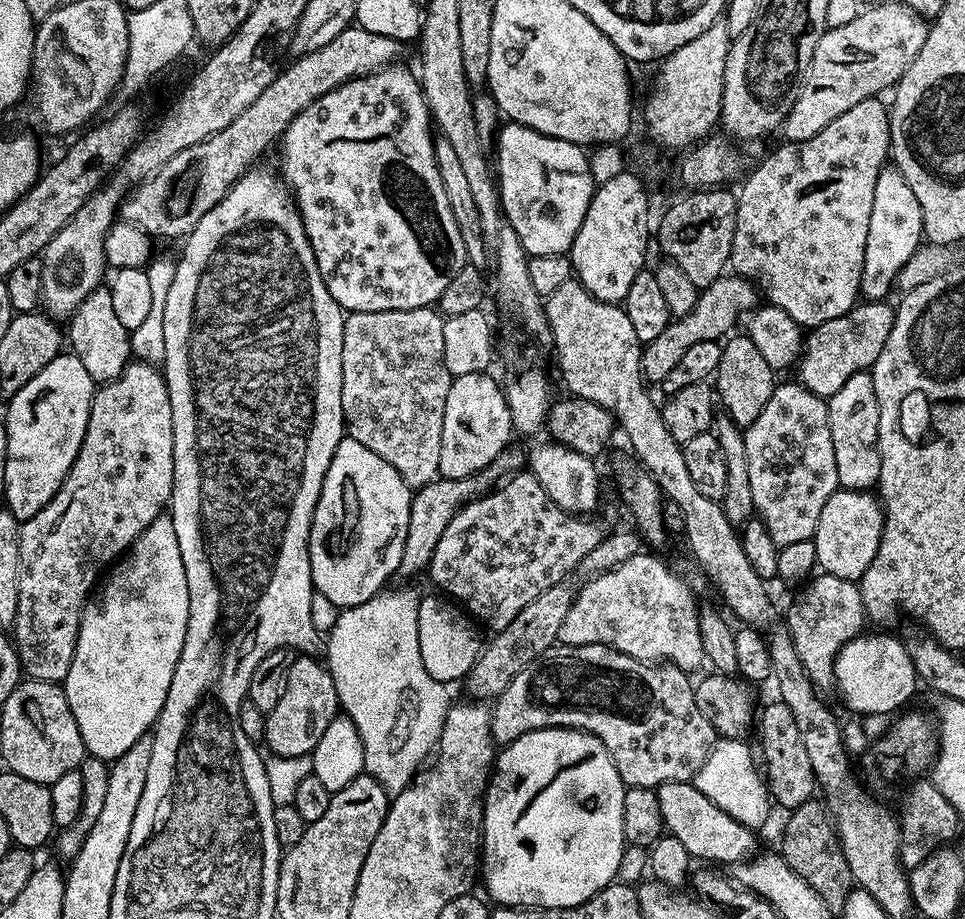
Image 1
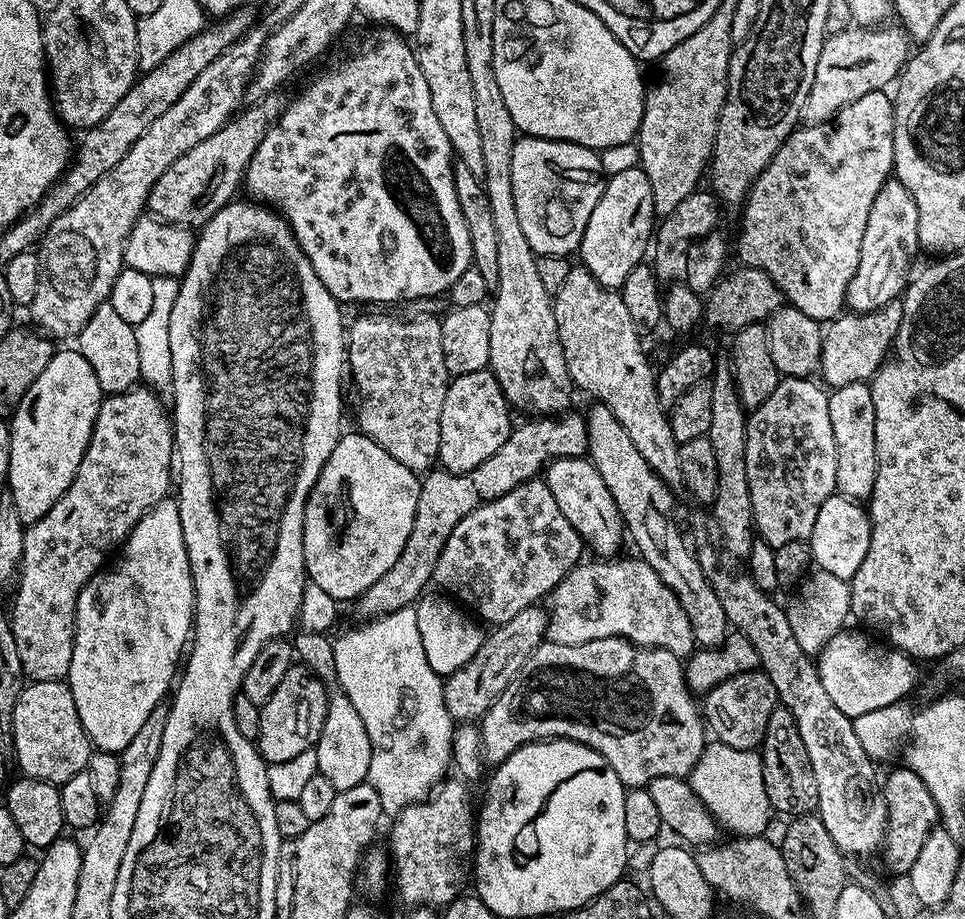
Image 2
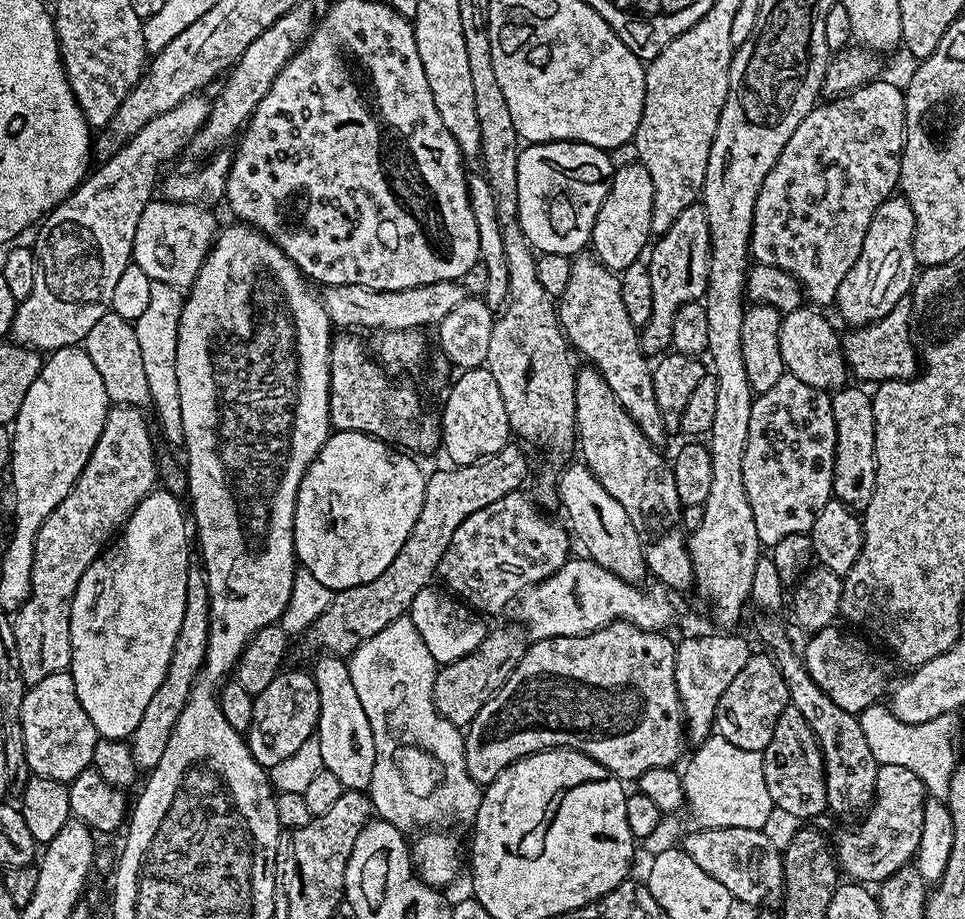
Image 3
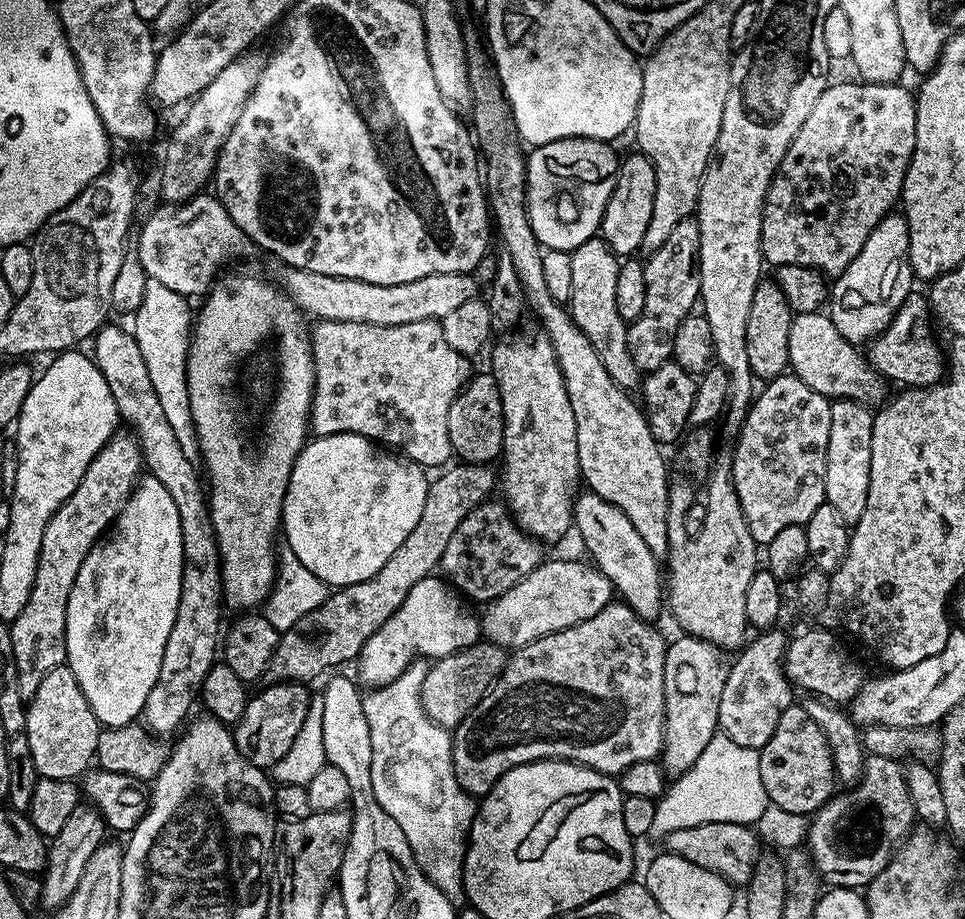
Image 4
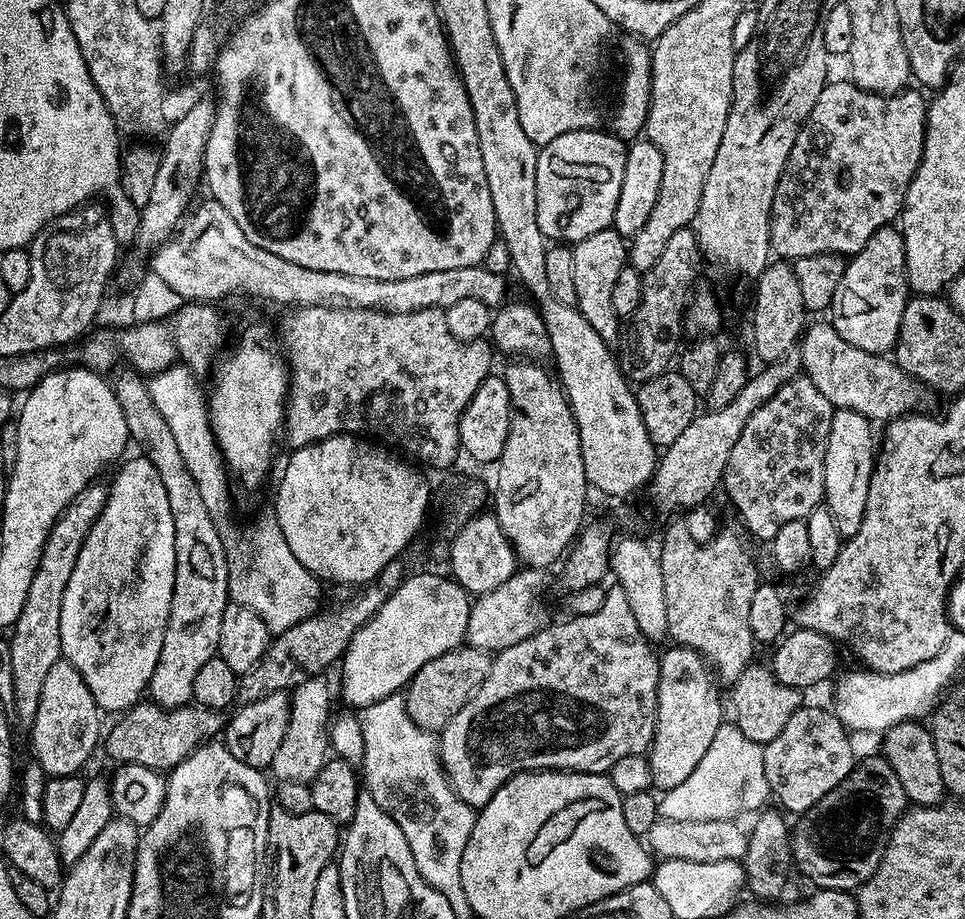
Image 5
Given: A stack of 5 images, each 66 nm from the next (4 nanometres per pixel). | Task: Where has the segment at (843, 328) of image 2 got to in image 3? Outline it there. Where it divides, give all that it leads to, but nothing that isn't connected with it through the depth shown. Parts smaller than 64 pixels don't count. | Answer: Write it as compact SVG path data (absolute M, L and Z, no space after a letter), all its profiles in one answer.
M911 295L903 296L898 302L898 306L894 306L894 310L890 310L890 314L886 314L886 318L878 318L873 324L853 327L849 332L852 333L848 337L846 335L843 337L842 347L848 371L855 379L857 376L860 380L883 382L885 380L911 380L913 376L917 375L918 348L914 343Z

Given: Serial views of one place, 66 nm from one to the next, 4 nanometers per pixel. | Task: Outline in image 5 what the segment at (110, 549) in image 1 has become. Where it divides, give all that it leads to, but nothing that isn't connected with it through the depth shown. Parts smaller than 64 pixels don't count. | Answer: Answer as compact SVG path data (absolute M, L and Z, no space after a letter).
M100 482L87 484L54 522L44 543L38 570L34 570L34 582L30 582L30 590L26 593L26 606L22 606L22 614L18 614L18 622L11 629L10 663L14 670L14 706L11 711L15 723L17 720L24 730L31 729L38 714L38 702L42 702L42 686L46 674L50 674L50 666L62 659L62 594L66 594L66 582L70 582L70 574L74 574L78 550L82 550L86 534L90 534L94 522L102 514L107 497L105 485Z

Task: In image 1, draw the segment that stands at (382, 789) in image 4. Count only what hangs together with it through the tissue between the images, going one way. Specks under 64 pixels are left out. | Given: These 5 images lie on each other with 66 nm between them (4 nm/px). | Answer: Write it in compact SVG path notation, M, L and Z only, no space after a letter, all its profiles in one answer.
M408 588L388 591L381 591L365 604L341 611L340 617L327 633L324 660L334 679L340 708L354 723L363 742L365 773L374 777L389 794L395 794L415 778L425 761L435 753L450 699L449 685L433 678L422 662L421 643L418 642L418 606L421 597L415 596Z

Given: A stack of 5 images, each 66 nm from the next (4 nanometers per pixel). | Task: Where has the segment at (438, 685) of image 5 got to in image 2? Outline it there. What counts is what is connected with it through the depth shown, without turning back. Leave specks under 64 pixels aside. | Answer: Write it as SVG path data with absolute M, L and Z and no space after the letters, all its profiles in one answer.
M533 606L514 614L510 622L493 627L487 633L474 658L466 662L464 668L452 672L444 681L443 701L447 712L456 722L476 722L490 706L510 686L510 682L526 666L530 654L539 644L545 643L548 635L548 613L540 606Z

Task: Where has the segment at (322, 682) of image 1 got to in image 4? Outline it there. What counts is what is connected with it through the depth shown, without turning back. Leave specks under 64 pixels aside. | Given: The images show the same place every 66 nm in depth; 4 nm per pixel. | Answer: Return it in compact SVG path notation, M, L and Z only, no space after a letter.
M272 682L248 701L242 718L234 725L236 748L256 768L270 770L278 758L286 758L286 750L294 743L302 722L308 720L308 692L300 682Z

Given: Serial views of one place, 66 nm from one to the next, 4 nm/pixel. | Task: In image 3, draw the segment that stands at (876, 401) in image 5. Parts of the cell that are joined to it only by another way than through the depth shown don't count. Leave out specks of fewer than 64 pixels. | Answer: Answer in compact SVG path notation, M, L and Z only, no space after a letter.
M805 306L793 312L783 313L778 346L782 350L782 362L787 375L802 378L802 382L815 388L839 390L849 383L848 364L844 361L841 337L836 337L831 322L820 312L823 311Z

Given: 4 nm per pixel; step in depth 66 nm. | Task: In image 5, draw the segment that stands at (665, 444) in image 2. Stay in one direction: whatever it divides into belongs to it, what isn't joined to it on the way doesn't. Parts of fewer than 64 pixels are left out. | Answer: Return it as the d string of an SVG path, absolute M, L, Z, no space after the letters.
M603 228L598 234L590 234L590 238L575 241L572 248L574 258L574 294L576 309L594 326L598 338L605 340L610 346L620 339L622 317L614 310L614 282L618 274L628 264L628 244L625 237L619 236L615 228Z

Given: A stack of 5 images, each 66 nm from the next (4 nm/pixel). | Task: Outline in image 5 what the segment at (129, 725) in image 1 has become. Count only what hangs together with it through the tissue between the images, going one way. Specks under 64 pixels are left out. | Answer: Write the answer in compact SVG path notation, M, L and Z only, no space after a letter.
M142 454L127 460L115 469L116 477L108 488L102 514L94 522L90 534L86 534L82 550L78 550L74 574L70 574L70 582L66 582L66 594L62 594L60 623L63 659L69 660L78 674L82 674L90 694L94 694L96 707L105 713L115 714L131 708L145 695L154 674L154 666L158 666L158 654L162 654L162 637L166 634L166 618L170 618L176 565L174 514L170 514L170 498L166 498L162 477Z

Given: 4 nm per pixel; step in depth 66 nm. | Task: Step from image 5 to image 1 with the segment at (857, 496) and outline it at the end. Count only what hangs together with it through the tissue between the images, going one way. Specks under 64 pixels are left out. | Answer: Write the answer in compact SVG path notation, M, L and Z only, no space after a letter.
M871 371L854 374L838 394L827 397L830 438L834 442L834 466L838 470L838 485L850 492L872 490L880 483L880 447L878 446L878 398L874 394Z

